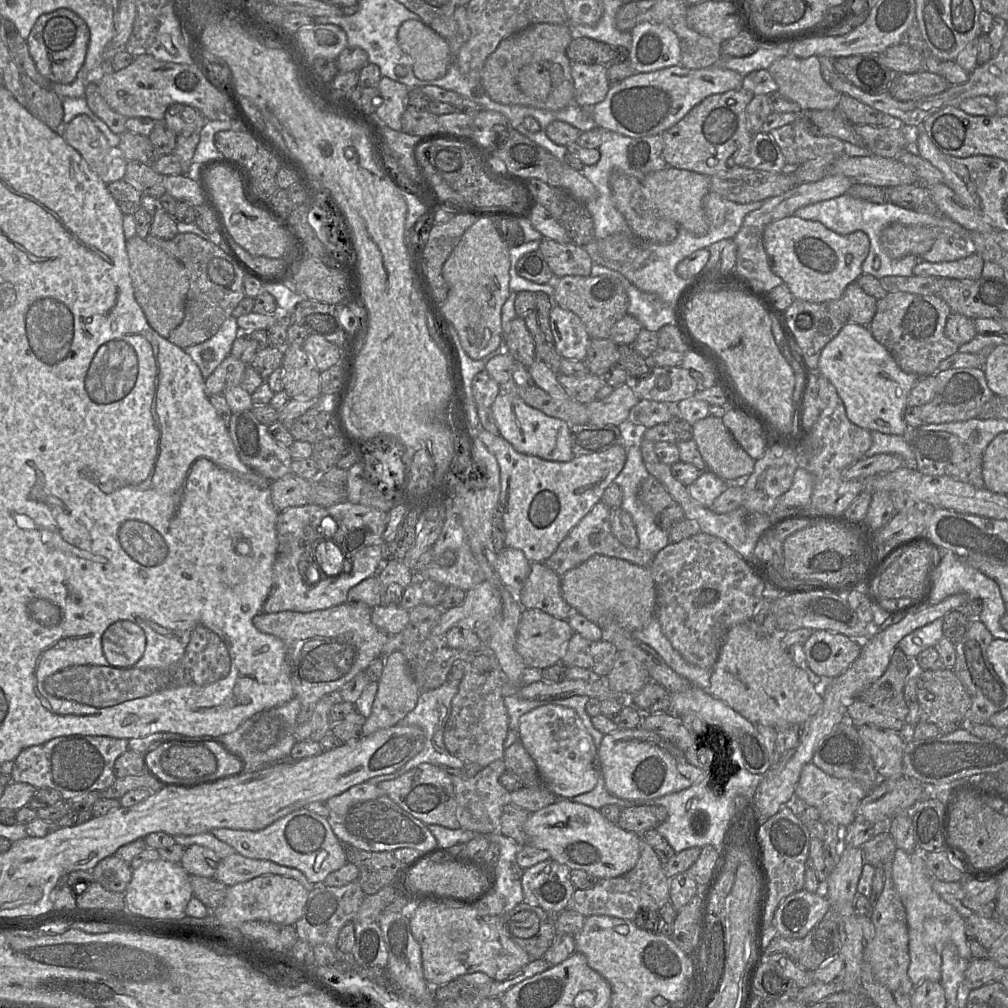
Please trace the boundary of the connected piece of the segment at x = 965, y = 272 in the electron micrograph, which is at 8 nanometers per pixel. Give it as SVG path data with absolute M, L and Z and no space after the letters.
M972 251L966 257L944 262L920 260L913 268L915 276L931 276L958 280L976 280L982 277L985 260Z

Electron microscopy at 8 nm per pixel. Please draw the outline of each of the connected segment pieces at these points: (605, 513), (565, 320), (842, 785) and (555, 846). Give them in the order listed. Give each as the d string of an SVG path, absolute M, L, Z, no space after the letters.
M602 500L596 503L571 529L556 550L544 560L544 564L559 576L562 576L568 570L578 566L594 555L619 558L642 567L649 567L655 555L648 551L643 551L639 547L630 548L619 542L611 530L611 512L612 509Z
M554 305L550 313L554 346L563 358L584 361L590 335L582 320L572 311Z
M811 762L802 769L795 794L818 810L822 822L831 821L847 827L855 820L857 808L869 790L855 781L830 776Z
M558 798L554 803L530 813L524 824L524 831L529 844L548 851L552 860L567 865L571 870L586 871L598 879L617 877L630 871L640 857L640 840L642 839L640 835L624 830L618 824L613 824L599 810L573 802L568 798Z

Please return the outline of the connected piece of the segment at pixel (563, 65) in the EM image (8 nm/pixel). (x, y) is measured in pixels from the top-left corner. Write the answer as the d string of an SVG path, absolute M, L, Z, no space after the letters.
M534 24L503 39L487 58L481 71L481 86L495 102L559 111L574 103L572 62L566 55L572 40L570 26Z

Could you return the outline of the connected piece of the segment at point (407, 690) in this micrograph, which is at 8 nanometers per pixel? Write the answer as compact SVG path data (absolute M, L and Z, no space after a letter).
M400 651L386 655L382 674L378 680L378 691L372 705L372 713L363 725L363 736L397 725L415 708L419 695L417 684L405 656Z

